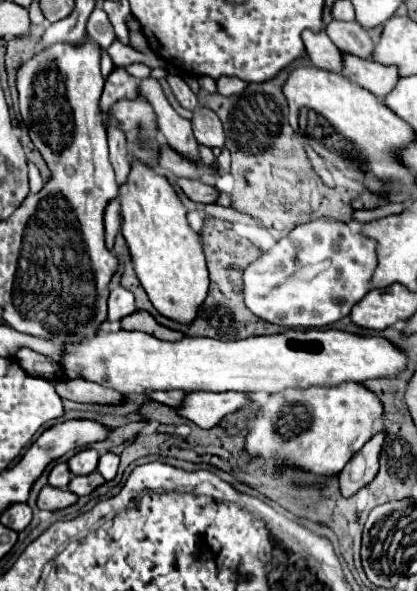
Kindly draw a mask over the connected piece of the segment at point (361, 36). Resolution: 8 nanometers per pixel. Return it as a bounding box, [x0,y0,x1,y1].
[325,20,375,58]

